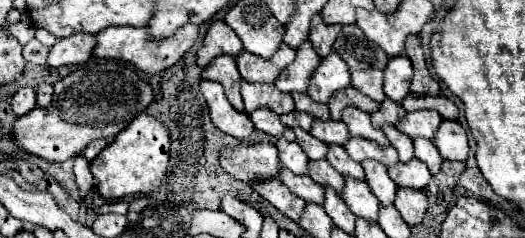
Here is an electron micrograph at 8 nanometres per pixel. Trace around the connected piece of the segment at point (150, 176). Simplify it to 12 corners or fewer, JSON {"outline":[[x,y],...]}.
{"outline":[[142,112],[90,166],[104,198],[148,194],[170,130]]}

